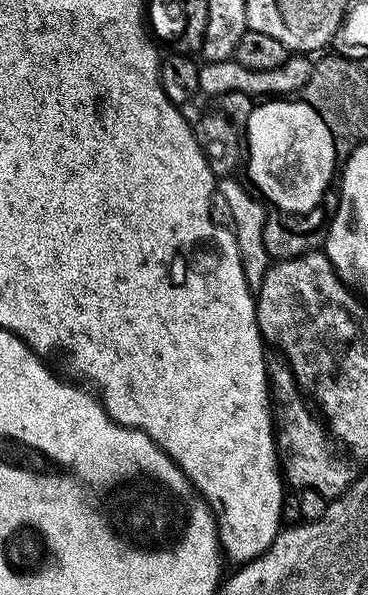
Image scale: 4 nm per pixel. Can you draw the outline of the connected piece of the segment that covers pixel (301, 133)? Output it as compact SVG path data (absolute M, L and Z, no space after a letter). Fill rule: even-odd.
M276 97L273 99L266 99L253 106L251 115L244 124L244 137L246 140L246 167L248 163L248 173L251 181L254 183L253 188L271 205L271 203L278 209L286 213L308 213L314 210L324 197L324 193L331 183L333 184L336 172L334 169L338 167L338 156L334 149L333 134L330 133L329 126L322 120L314 105L310 105L304 99L299 97Z

